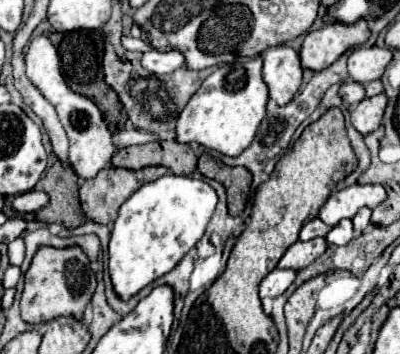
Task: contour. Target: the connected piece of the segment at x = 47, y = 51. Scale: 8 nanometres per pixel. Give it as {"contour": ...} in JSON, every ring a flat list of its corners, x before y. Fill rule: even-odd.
{"contour":[[39,35,35,37,25,53,25,63,27,63,27,77,39,87,39,91,49,99,49,103,57,109,57,115,63,123,63,129,67,131,69,137,69,163,73,165,75,173,81,179,95,177,113,157,117,151,113,143,113,135,105,123,105,117,101,109,85,95,75,93,67,83,61,73,61,63,59,63,59,53,55,45,49,41,49,37]]}

